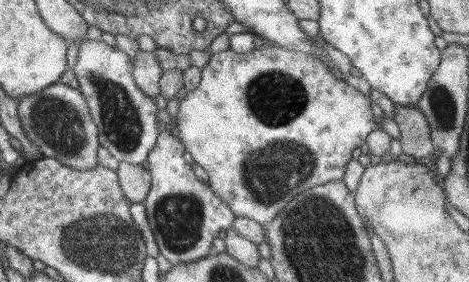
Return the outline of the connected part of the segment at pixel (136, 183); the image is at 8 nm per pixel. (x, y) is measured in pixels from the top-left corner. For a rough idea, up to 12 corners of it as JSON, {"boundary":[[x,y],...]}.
{"boundary":[[118,163],[118,182],[132,203],[144,202],[152,175],[142,165]]}

